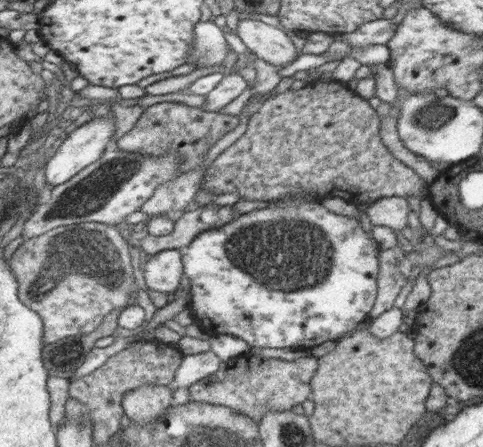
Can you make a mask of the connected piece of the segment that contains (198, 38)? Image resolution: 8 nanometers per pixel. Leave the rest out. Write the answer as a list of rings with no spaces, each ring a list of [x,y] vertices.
[[[202,23],[194,26],[194,41],[185,57],[186,65],[195,69],[208,69],[213,65],[223,64],[228,53],[228,42],[224,31],[216,23]]]

